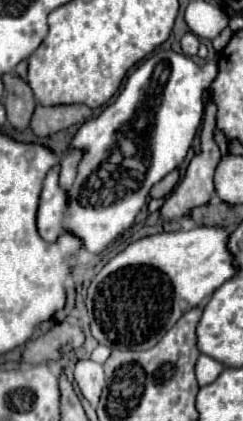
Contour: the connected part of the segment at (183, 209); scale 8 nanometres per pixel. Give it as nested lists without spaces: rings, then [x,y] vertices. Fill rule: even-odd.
[[[209,102],[207,108],[205,108],[205,118],[203,118],[203,128],[201,128],[201,154],[199,156],[193,156],[193,160],[189,162],[187,166],[187,172],[185,176],[181,178],[181,182],[175,186],[175,190],[171,192],[171,196],[167,196],[163,208],[161,208],[161,220],[163,222],[171,222],[173,218],[183,218],[187,216],[193,208],[197,206],[205,206],[209,204],[211,196],[215,194],[215,184],[213,184],[213,176],[215,176],[215,170],[221,162],[221,152],[219,152],[219,146],[217,142],[213,140],[213,132],[215,132],[215,104]]]

